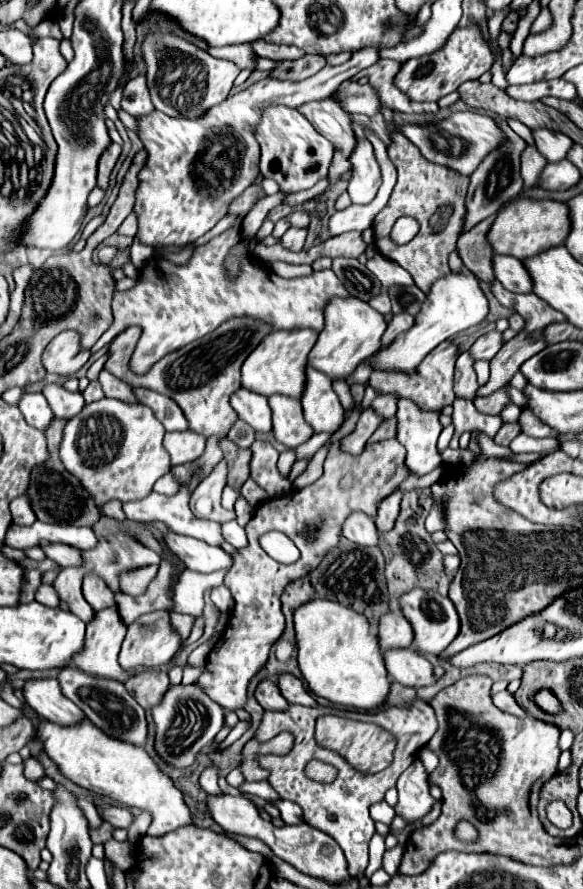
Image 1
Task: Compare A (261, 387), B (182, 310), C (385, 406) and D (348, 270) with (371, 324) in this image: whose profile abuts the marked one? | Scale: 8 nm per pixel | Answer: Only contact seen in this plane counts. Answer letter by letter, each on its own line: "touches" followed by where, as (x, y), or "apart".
A: touches (311, 349)
B: touches (327, 306)
C: apart
D: touches (358, 298)

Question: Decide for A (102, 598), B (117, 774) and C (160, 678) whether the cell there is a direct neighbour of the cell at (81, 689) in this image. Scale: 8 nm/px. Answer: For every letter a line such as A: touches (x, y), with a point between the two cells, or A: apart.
A: apart
B: touches (110, 736)
C: touches (134, 697)

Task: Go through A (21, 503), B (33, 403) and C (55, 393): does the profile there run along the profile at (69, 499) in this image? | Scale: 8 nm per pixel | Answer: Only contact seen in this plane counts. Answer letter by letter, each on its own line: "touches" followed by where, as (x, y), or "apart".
A: touches (31, 505)
B: touches (50, 424)
C: touches (60, 418)

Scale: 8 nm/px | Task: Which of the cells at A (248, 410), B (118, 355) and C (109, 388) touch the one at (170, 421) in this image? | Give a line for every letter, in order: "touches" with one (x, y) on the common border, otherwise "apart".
A: apart
B: touches (170, 397)
C: touches (133, 393)

